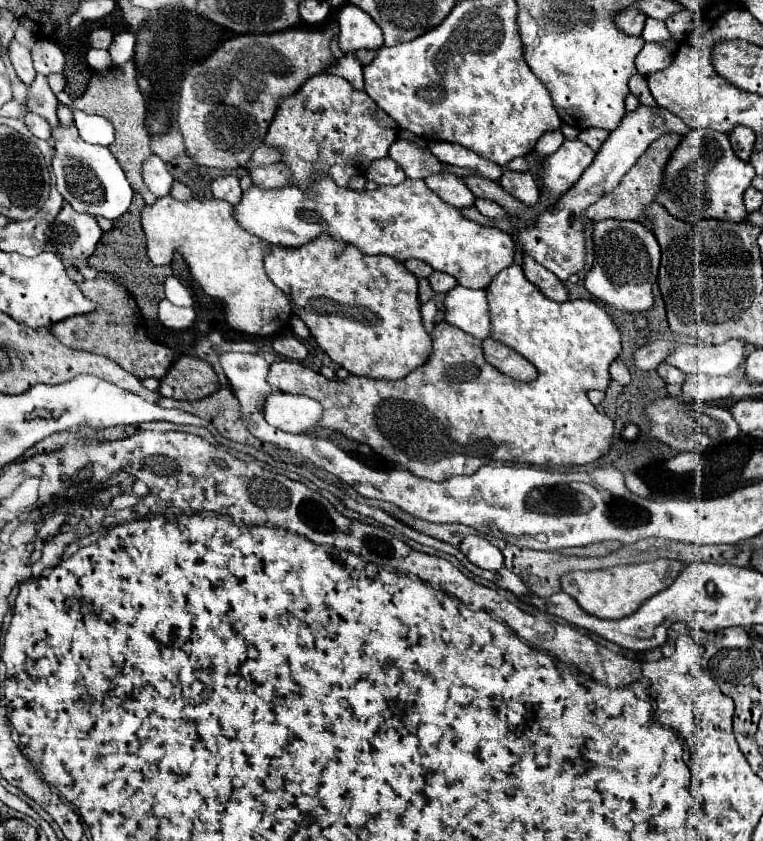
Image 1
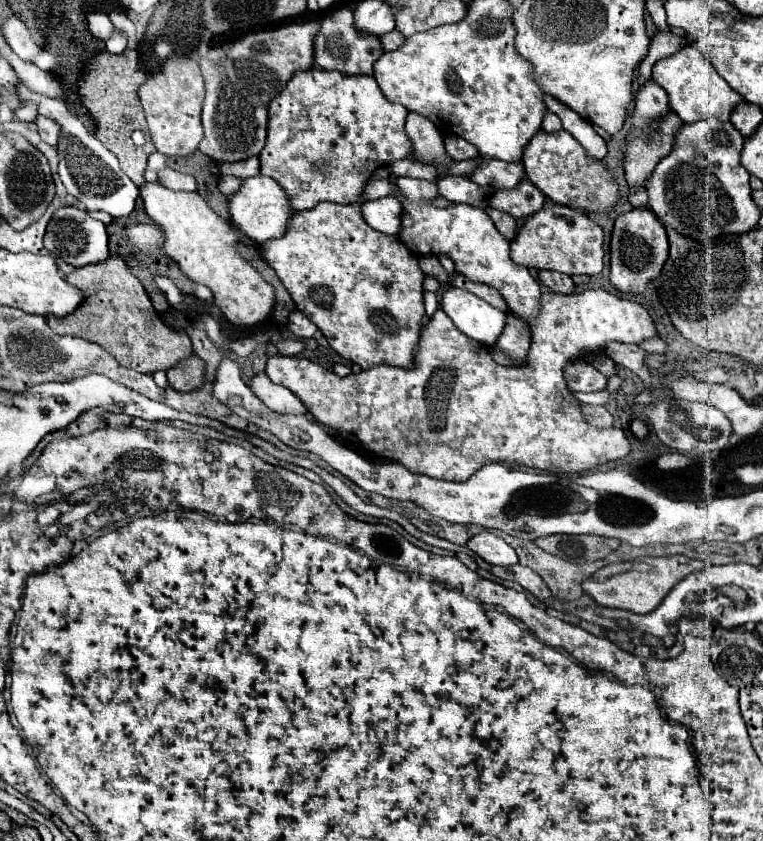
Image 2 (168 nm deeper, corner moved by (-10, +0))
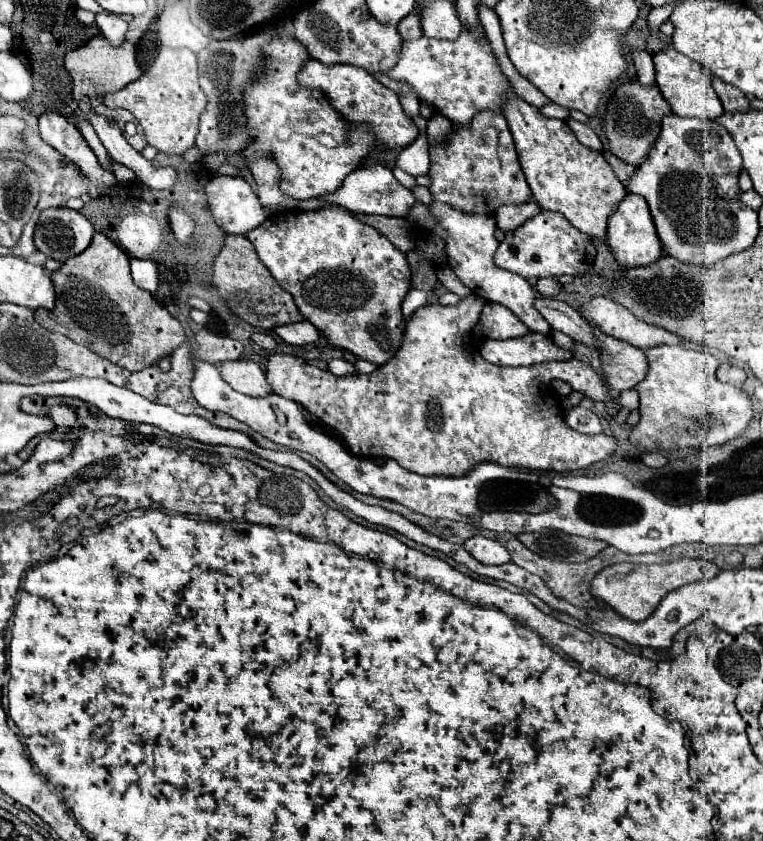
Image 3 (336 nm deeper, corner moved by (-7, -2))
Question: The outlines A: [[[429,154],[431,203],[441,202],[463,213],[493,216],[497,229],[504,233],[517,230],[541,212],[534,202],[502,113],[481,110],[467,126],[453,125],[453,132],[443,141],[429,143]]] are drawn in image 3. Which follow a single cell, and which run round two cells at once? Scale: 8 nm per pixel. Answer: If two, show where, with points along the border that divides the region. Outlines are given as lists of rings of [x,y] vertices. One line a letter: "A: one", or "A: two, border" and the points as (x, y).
A: two, border (532, 199), (524, 203), (508, 202), (502, 205), (493, 215)

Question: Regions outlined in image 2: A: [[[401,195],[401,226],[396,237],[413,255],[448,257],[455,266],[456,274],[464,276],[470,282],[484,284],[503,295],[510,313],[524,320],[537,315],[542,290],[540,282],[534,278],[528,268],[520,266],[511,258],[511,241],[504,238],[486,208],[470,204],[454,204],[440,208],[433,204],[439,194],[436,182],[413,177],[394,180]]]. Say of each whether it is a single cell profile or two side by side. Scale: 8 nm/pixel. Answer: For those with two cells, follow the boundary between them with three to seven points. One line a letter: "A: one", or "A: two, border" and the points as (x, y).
A: one

